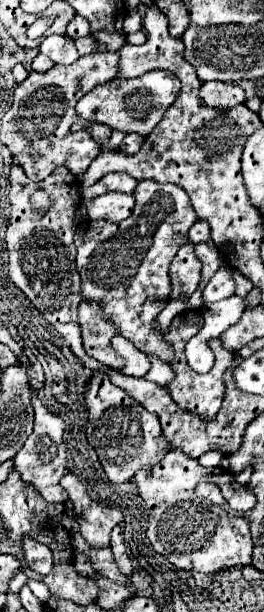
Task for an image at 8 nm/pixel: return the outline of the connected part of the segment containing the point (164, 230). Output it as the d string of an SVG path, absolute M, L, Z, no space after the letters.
M141 181L135 187L135 207L131 217L121 223L109 223L103 219L97 221L83 221L75 229L75 247L77 247L77 271L81 275L81 289L83 297L91 301L99 301L105 317L113 321L121 335L129 339L139 351L147 355L155 355L165 363L173 361L173 347L153 331L153 321L161 309L169 303L171 293L171 279L169 279L169 265L179 251L181 245L189 241L187 231L197 221L189 197L183 189L171 183L157 183L157 181Z

